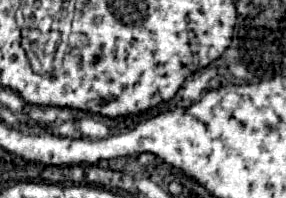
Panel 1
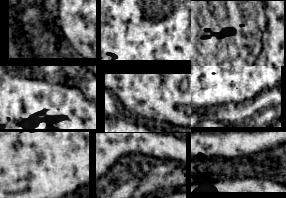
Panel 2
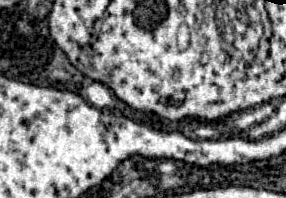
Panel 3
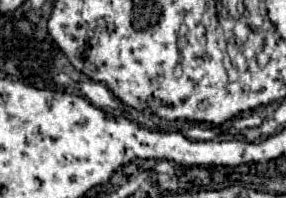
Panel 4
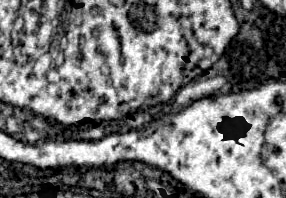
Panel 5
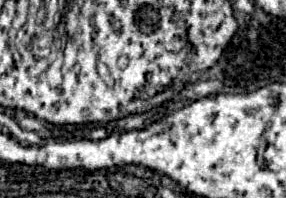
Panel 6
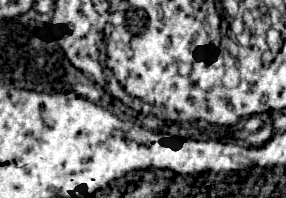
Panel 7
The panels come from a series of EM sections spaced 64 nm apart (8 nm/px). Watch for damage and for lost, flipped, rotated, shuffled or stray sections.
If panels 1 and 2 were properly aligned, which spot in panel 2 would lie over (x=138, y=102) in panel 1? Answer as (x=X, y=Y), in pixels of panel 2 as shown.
(x=156, y=110)

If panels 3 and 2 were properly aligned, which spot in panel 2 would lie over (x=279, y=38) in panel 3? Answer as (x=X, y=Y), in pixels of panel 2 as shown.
(x=276, y=38)

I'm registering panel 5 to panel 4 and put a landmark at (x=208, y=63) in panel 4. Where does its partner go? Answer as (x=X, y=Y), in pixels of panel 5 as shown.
(x=77, y=63)

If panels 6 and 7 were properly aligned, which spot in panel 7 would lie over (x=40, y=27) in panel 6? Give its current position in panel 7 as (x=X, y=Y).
(x=245, y=27)

